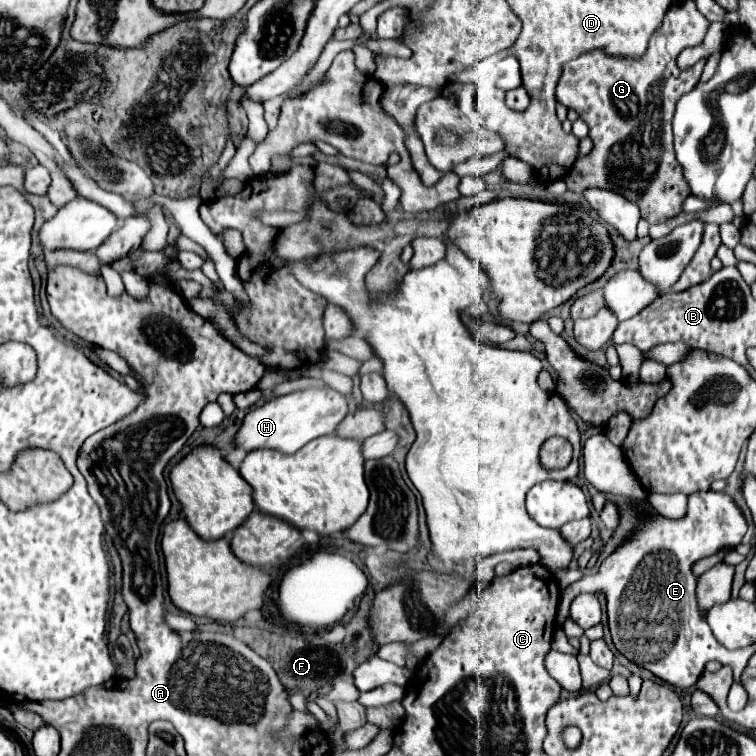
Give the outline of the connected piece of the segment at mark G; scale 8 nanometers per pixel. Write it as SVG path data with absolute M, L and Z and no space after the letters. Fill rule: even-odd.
M682 1L672 5L666 11L664 23L660 31L656 31L650 39L648 51L640 61L622 61L606 57L602 51L590 51L580 55L576 61L568 61L562 67L558 85L556 85L556 101L578 111L580 119L586 121L590 127L590 137L594 141L594 149L578 159L564 177L568 183L568 189L582 193L586 187L606 187L612 191L622 193L626 199L632 197L634 203L640 207L642 217L648 223L664 223L678 213L682 213L682 203L690 195L688 183L684 183L680 163L676 163L674 147L672 147L672 115L676 109L676 101L686 91L692 91L702 75L704 61L698 61L690 69L680 69L676 65L676 59L682 49L696 47L702 43L706 31L708 31L708 19L700 15L694 1Z

